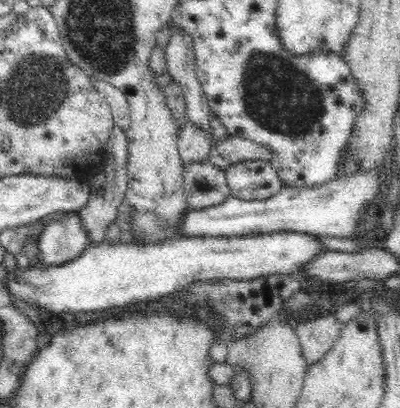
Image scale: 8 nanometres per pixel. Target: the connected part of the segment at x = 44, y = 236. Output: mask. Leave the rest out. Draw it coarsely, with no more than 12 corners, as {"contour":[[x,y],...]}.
{"contour":[[78,213],[49,222],[34,266],[58,266],[88,247]]}

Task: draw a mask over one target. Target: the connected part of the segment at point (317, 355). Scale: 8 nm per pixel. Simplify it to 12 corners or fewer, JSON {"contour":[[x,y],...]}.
{"contour":[[328,312],[295,327],[308,364],[334,346],[345,324]]}

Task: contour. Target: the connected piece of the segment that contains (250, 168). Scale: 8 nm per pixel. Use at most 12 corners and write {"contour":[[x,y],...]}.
{"contour":[[269,161],[225,170],[230,196],[262,200],[283,186]]}

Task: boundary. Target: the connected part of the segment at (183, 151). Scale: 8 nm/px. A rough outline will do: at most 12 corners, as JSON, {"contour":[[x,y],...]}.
{"contour":[[193,122],[177,132],[183,163],[206,161],[214,146],[210,132]]}

